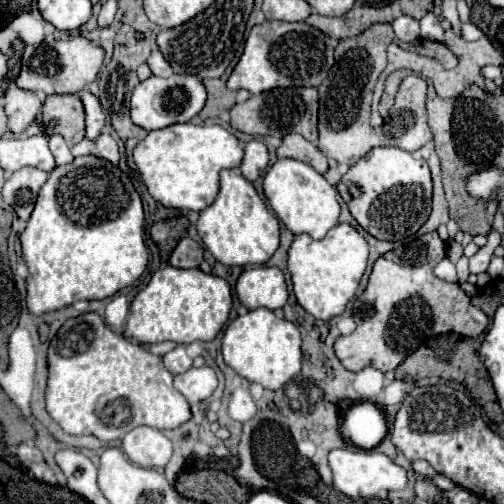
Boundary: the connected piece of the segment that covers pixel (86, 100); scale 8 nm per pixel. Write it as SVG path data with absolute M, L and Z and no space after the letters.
M84 94L82 104L86 110L86 132L100 132L102 126L106 124L106 116L102 112L98 98L92 94Z

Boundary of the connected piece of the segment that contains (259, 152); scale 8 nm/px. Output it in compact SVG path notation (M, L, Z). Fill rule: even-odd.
M250 140L244 150L246 150L246 154L244 154L240 172L248 182L256 182L266 172L268 164L270 164L268 148L260 140Z

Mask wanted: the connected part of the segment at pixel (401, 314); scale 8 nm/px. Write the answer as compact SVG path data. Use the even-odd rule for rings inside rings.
M436 232L426 234L426 236L416 237L412 243L402 245L401 247L380 256L374 262L370 280L362 296L358 296L352 302L352 312L356 320L356 330L350 336L340 336L334 344L336 356L342 362L346 370L360 372L366 366L372 366L382 372L392 372L396 370L426 338L456 332L468 338L476 338L478 334L484 332L488 326L488 318L482 310L474 308L470 304L470 298L460 290L458 284L450 284L446 280L440 280L434 276L434 266L446 258L446 244L440 240Z

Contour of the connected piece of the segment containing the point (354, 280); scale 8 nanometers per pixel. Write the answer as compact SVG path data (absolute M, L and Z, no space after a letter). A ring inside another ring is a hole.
M350 224L334 226L326 234L324 240L312 240L310 236L300 234L300 236L296 236L296 240L292 242L292 246L288 250L288 270L290 270L290 276L292 276L292 286L294 286L296 300L308 314L312 314L314 318L324 320L324 322L338 316L338 314L342 314L346 310L346 304L354 298L354 294L356 294L356 290L360 286L360 280L364 276L366 264L368 264L368 244L358 234L358 230L352 228Z

